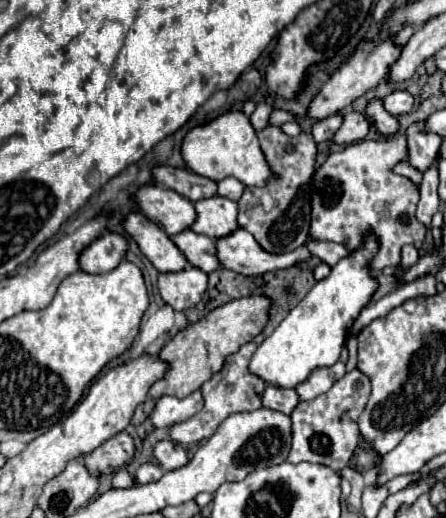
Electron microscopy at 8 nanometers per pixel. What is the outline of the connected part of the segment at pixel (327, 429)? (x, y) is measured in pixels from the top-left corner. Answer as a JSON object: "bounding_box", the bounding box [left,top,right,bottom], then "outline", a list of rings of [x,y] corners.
{"bounding_box":[287,368,371,472],"outline":[[[355,368],[353,372],[347,372],[341,380],[337,380],[329,392],[317,396],[315,400],[299,402],[299,406],[295,406],[295,410],[291,412],[293,442],[287,460],[291,464],[317,462],[333,468],[335,472],[343,470],[349,464],[353,450],[359,444],[361,434],[357,420],[365,410],[369,392],[371,392],[369,378]]]}

